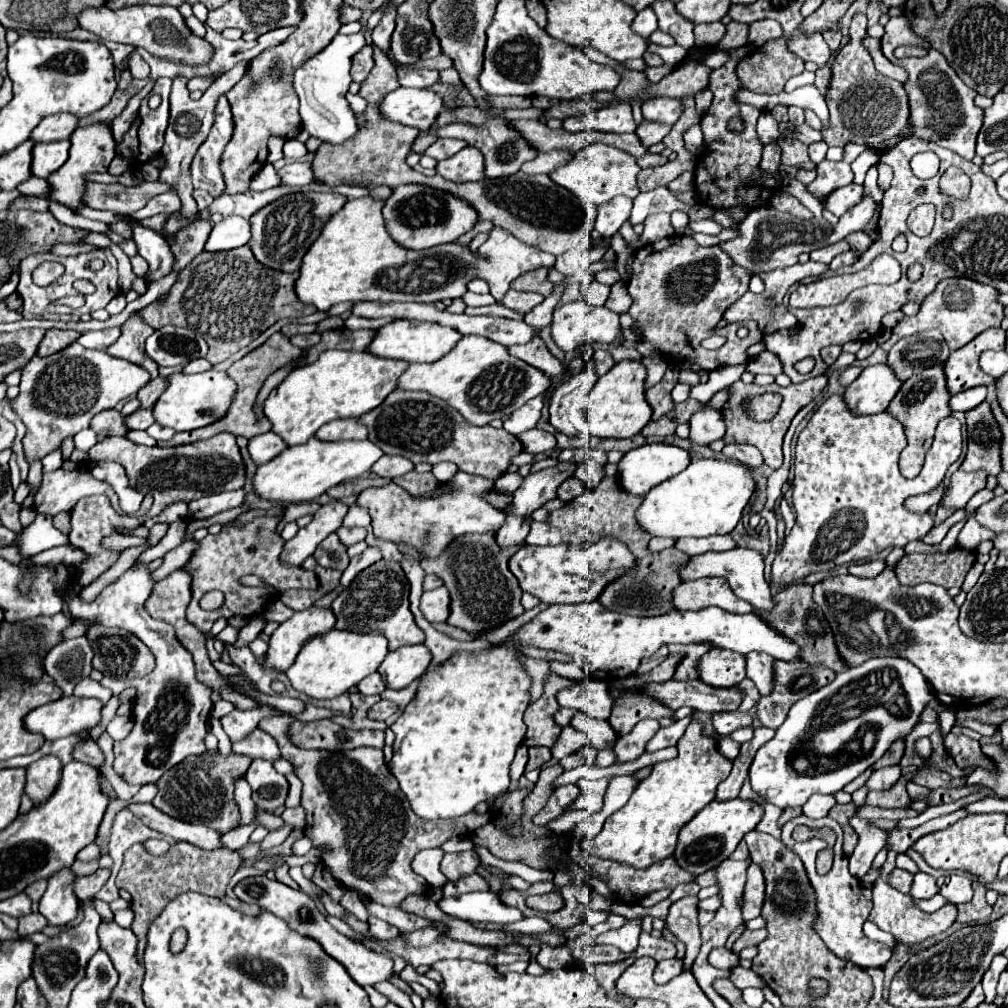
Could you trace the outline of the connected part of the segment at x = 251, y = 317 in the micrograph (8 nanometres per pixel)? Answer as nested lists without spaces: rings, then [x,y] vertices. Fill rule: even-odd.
[[[248,245],[230,251],[202,251],[190,265],[186,265],[172,285],[166,303],[152,303],[138,315],[150,327],[164,325],[190,327],[202,335],[210,347],[206,359],[220,363],[250,345],[278,319],[296,319],[316,311],[314,305],[302,303],[294,293],[298,273],[282,273],[258,263]]]

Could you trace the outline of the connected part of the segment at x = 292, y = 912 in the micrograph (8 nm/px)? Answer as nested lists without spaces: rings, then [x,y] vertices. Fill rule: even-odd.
[[[258,875],[258,877],[246,877],[246,879],[242,879],[234,887],[234,893],[244,903],[256,903],[256,905],[260,905],[262,909],[266,909],[266,911],[274,913],[276,917],[284,919],[290,927],[294,927],[294,931],[298,931],[298,933],[302,933],[302,935],[312,937],[314,941],[318,941],[330,957],[334,957],[336,961],[340,961],[346,967],[346,971],[350,973],[350,977],[358,985],[362,985],[362,987],[372,985],[374,987],[380,981],[390,981],[392,979],[394,969],[392,969],[392,959],[390,957],[380,955],[380,953],[372,951],[370,947],[366,947],[366,945],[362,945],[362,943],[358,943],[358,941],[342,935],[342,933],[338,933],[322,915],[318,915],[316,905],[302,891],[290,889],[288,885],[282,885],[278,881],[270,881],[266,875]]]

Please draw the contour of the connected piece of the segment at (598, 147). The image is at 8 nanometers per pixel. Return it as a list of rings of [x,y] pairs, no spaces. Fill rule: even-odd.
[[[594,143],[594,145],[588,145],[582,151],[578,151],[570,163],[558,167],[550,175],[550,179],[554,179],[554,183],[566,187],[578,199],[590,201],[594,205],[602,205],[616,195],[626,195],[626,197],[634,199],[638,195],[638,185],[636,185],[638,171],[640,171],[640,167],[636,163],[636,157],[632,157],[620,149],[614,149],[610,145]]]

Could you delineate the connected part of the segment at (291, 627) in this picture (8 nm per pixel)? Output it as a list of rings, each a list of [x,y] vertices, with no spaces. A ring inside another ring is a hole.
[[[308,607],[304,611],[294,613],[272,633],[268,643],[268,653],[264,657],[264,665],[276,671],[286,671],[294,663],[298,651],[312,637],[330,631],[334,623],[336,619],[332,609]]]

